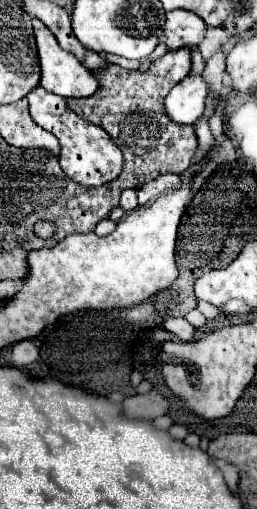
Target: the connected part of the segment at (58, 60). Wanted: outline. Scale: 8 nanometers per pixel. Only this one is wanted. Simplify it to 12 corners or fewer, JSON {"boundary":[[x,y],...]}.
{"boundary":[[32,18],[40,86],[64,98],[98,90],[94,74]]}

